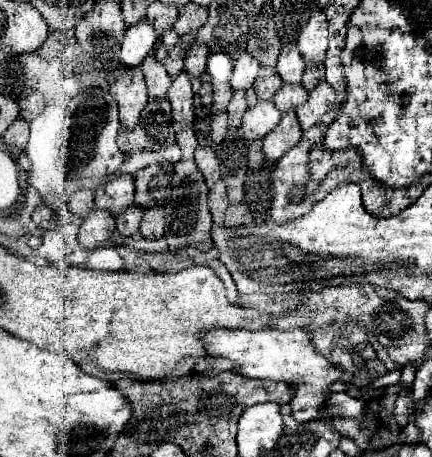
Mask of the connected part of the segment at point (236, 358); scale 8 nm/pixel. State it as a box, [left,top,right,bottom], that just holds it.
[200,328,342,422]

